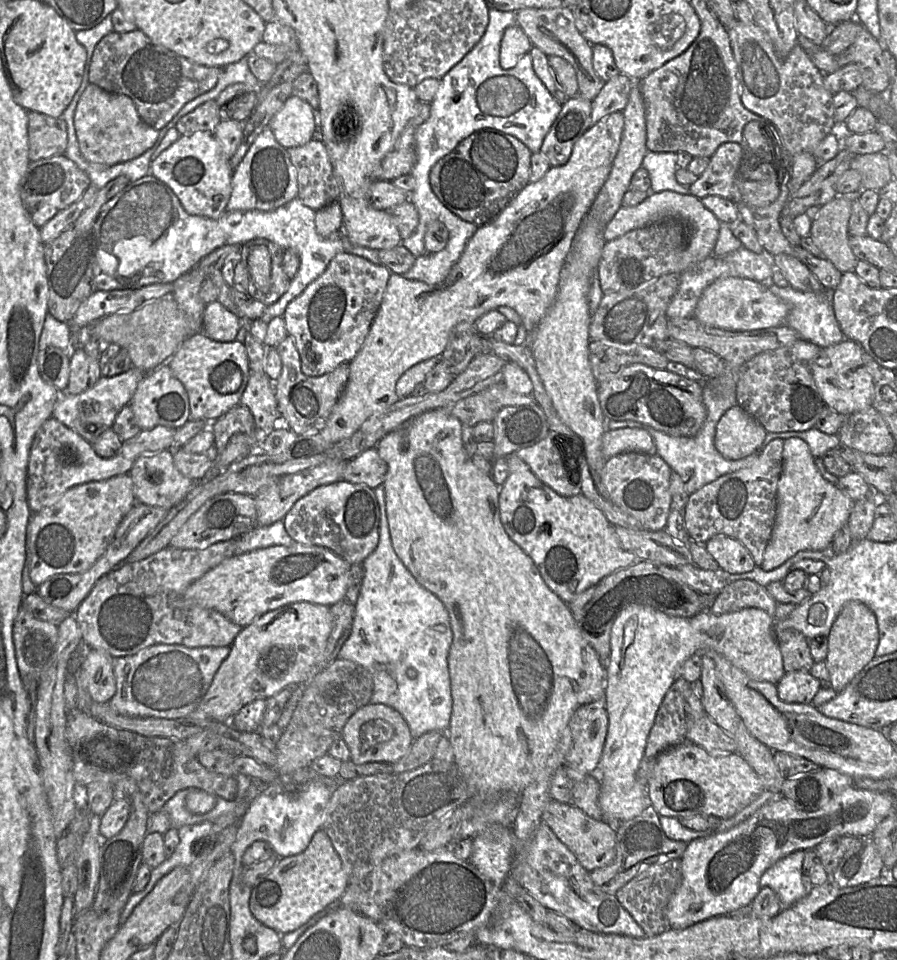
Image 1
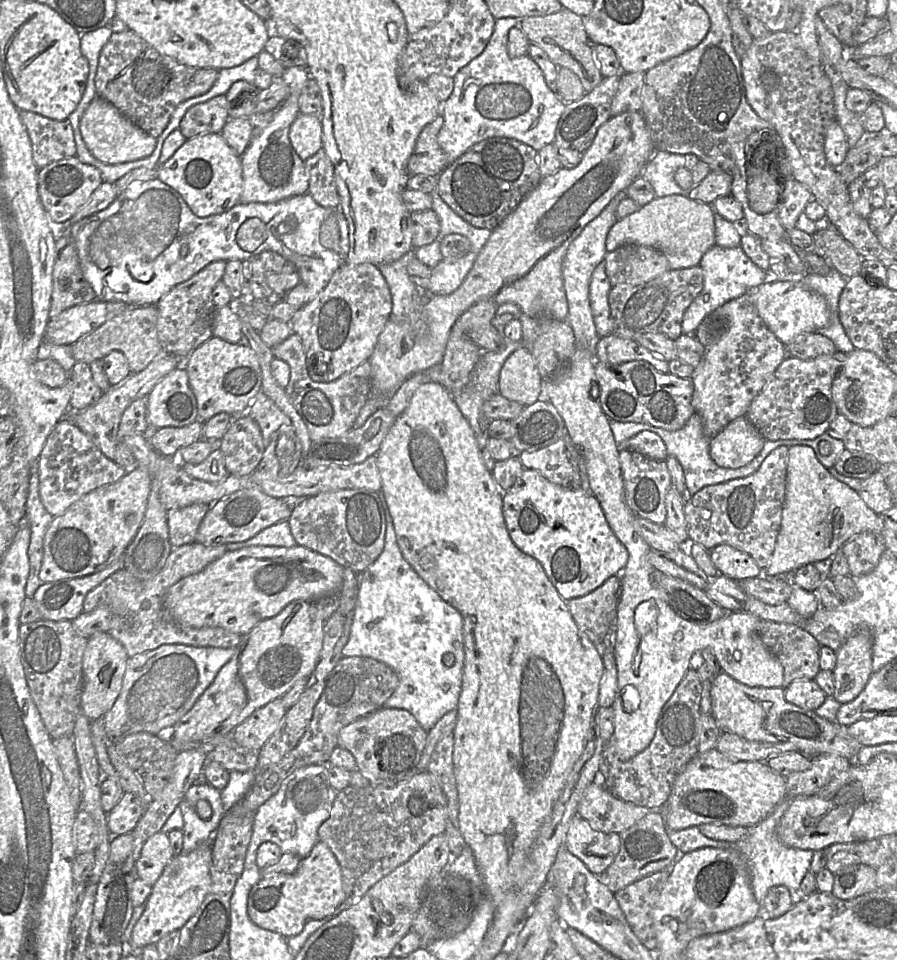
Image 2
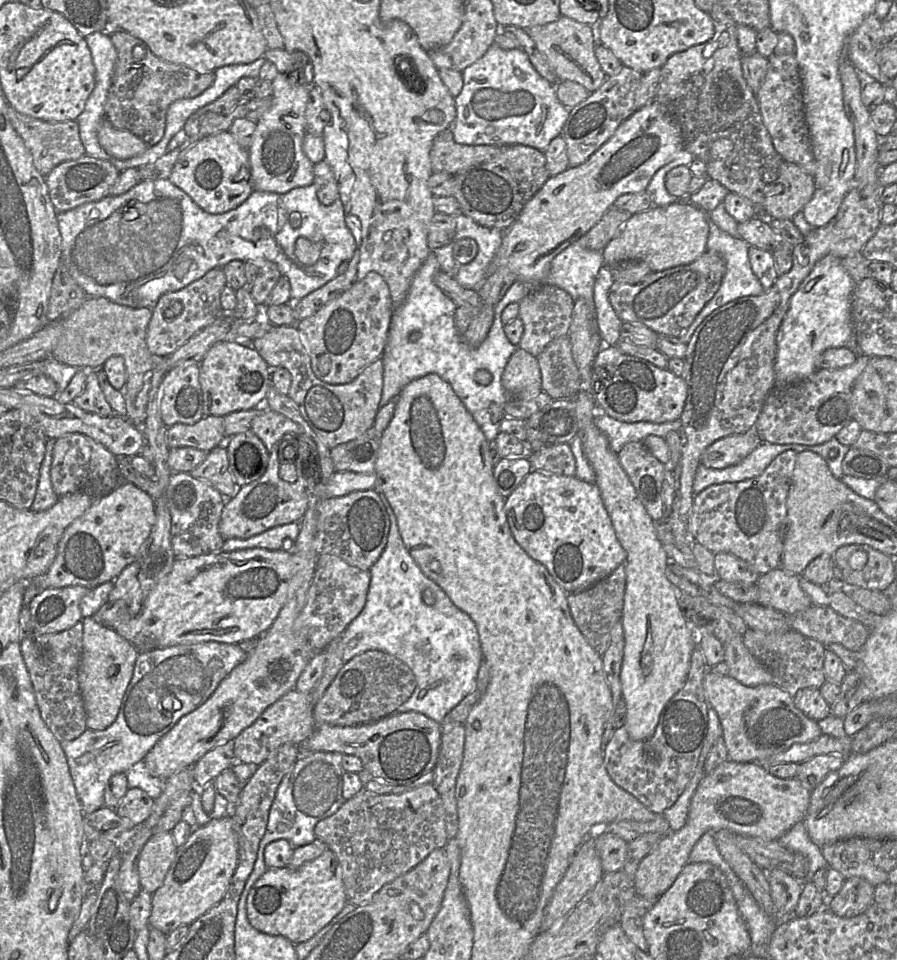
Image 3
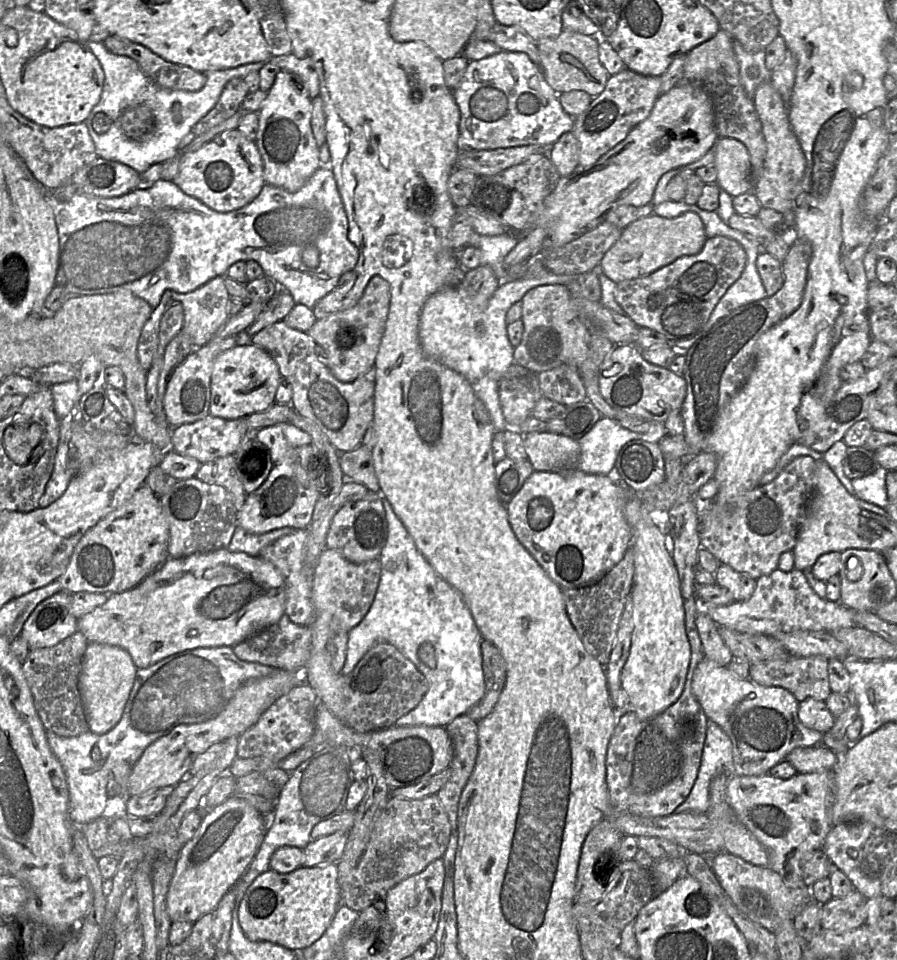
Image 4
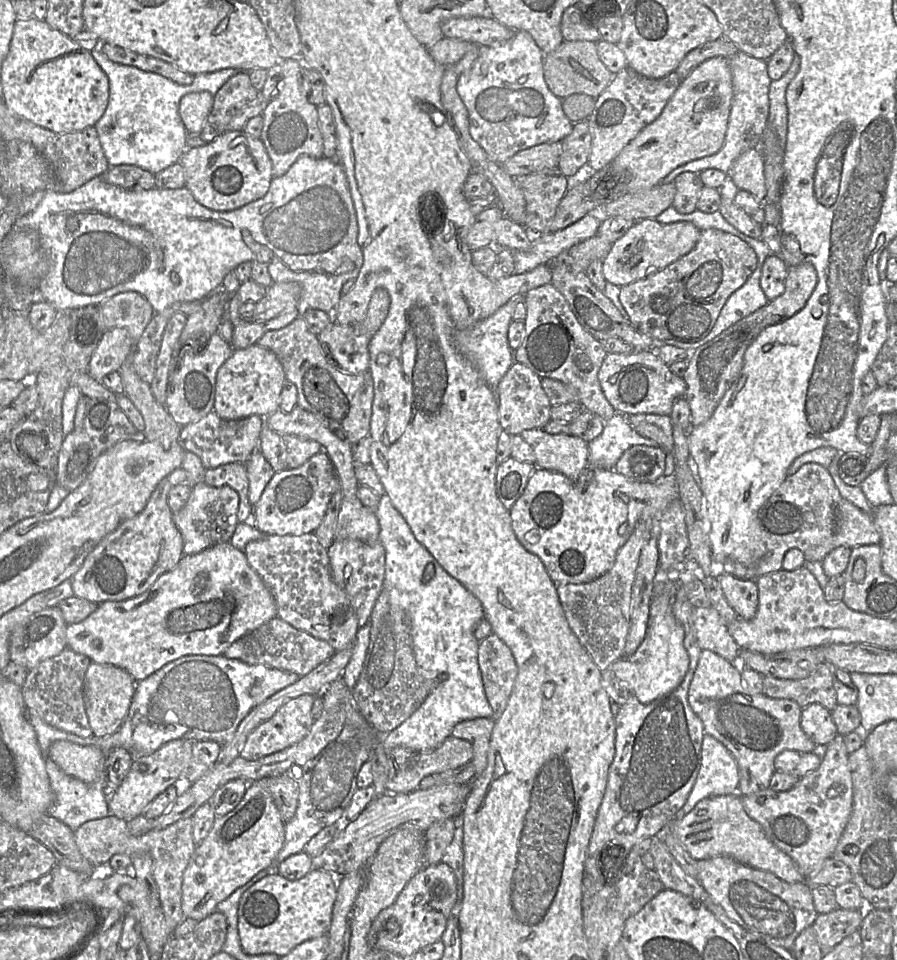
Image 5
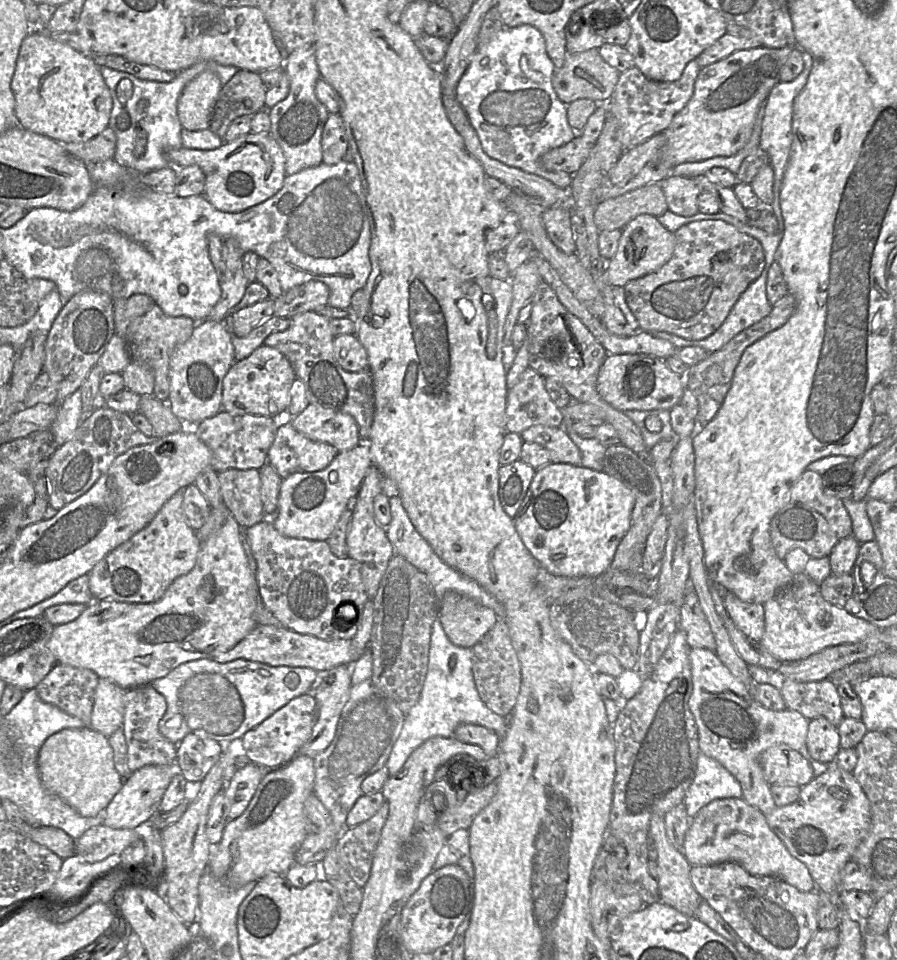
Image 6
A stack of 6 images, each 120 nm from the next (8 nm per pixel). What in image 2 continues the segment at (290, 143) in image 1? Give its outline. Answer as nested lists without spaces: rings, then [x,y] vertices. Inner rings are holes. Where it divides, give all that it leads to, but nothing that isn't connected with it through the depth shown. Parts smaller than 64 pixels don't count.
[[[299,113],[290,127],[289,139],[298,156],[307,160],[323,148],[321,119]]]

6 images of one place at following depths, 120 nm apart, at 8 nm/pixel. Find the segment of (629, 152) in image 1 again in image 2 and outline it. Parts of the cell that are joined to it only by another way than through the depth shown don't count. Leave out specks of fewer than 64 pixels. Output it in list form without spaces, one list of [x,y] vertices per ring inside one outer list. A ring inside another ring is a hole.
[[[626,190],[619,192],[597,217],[584,227],[582,232],[569,245],[562,263],[562,276],[568,302],[567,322],[573,329],[576,347],[588,349],[593,357],[600,337],[596,332],[590,306],[590,280],[596,266],[605,259],[607,253],[606,238],[611,227],[618,220],[616,210],[620,201],[625,197],[627,197]]]

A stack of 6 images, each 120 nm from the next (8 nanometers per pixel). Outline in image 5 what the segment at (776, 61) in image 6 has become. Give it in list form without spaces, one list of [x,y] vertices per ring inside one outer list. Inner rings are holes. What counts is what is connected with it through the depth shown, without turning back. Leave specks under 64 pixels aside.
[[[714,57],[711,59],[708,59],[701,63],[697,68],[695,68],[688,77],[679,85],[675,93],[672,95],[666,106],[664,107],[663,111],[659,115],[657,119],[655,119],[653,122],[645,126],[638,135],[631,140],[618,154],[618,156],[610,163],[610,167],[613,168],[615,171],[619,171],[619,173],[625,173],[628,176],[628,184],[627,184],[627,190],[628,193],[637,192],[640,190],[646,190],[653,188],[654,186],[658,185],[662,182],[662,180],[668,176],[668,174],[673,171],[675,168],[686,164],[690,161],[693,161],[695,159],[707,157],[710,155],[715,154],[718,152],[721,147],[723,146],[724,139],[726,136],[727,128],[728,128],[728,122],[729,122],[729,116],[730,116],[730,110],[731,110],[731,103],[732,103],[732,97],[733,97],[733,84],[732,84],[732,73],[731,68],[729,64],[729,58],[727,57]]]

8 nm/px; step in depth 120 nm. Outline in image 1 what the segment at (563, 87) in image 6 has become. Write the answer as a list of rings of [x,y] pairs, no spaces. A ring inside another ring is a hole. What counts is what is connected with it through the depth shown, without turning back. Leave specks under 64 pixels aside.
[[[562,6],[553,9],[526,8],[516,12],[517,24],[522,28],[534,47],[539,48],[548,57],[557,56],[569,62],[576,71],[578,96],[592,101],[605,86],[593,67],[593,45],[591,45],[576,27],[573,9]]]

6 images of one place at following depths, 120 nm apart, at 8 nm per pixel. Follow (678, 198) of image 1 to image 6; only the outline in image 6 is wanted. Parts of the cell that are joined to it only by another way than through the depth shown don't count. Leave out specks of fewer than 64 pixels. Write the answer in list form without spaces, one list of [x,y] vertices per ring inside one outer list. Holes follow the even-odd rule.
[[[638,215],[622,229],[617,251],[606,261],[606,279],[610,285],[624,288],[631,280],[650,274],[666,264],[672,257],[674,248],[674,232],[667,230],[653,215]]]

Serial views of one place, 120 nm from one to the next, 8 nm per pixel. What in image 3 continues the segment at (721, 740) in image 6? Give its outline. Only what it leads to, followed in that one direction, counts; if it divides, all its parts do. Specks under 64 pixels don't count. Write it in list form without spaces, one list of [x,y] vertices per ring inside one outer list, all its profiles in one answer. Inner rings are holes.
[[[708,669],[703,686],[709,706],[715,709],[721,721],[728,760],[763,762],[793,744],[810,742],[822,735],[817,721],[797,709],[793,697],[774,683],[745,686],[729,675],[719,675]]]

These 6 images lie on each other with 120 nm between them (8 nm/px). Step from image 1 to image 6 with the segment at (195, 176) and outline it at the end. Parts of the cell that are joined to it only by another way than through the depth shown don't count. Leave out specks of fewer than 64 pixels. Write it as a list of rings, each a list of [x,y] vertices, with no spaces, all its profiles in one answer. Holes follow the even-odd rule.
[[[249,133],[214,150],[172,149],[167,158],[173,167],[199,166],[206,176],[204,196],[223,212],[241,212],[266,201],[282,188],[286,178],[284,153],[269,133]]]

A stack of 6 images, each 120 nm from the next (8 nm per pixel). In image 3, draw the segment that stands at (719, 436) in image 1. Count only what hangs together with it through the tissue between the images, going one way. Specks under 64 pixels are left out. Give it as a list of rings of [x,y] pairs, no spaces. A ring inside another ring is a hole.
[[[754,429],[723,437],[709,445],[700,463],[713,469],[722,469],[740,463],[761,443]]]

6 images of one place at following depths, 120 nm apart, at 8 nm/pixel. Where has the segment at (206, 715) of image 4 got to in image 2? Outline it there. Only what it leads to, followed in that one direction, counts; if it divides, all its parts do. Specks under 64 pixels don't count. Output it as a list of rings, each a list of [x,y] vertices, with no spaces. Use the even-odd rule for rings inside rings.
[[[164,644],[154,650],[129,657],[121,692],[112,708],[103,716],[103,726],[107,733],[112,737],[124,737],[139,732],[158,735],[163,729],[172,727],[193,707],[234,653],[235,648]]]

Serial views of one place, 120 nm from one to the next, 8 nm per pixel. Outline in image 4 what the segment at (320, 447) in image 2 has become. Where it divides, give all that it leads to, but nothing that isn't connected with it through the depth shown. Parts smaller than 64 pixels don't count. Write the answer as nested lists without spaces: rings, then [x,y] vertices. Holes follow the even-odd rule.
[[[361,444],[352,451],[341,452],[339,459],[341,469],[348,481],[362,484],[369,491],[380,492],[372,450]]]

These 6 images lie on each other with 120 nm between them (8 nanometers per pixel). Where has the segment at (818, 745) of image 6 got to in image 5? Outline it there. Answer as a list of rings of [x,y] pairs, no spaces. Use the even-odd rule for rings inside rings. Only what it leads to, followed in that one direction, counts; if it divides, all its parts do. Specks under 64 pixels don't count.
[[[818,703],[802,708],[801,727],[816,745],[827,746],[838,734],[831,712]]]

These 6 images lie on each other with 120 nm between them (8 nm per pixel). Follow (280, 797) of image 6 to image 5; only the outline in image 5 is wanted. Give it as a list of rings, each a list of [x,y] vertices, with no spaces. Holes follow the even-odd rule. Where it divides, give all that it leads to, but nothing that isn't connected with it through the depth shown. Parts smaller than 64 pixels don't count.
[[[265,780],[248,785],[242,801],[228,814],[216,816],[208,836],[199,844],[184,871],[182,880],[182,910],[185,918],[201,921],[216,911],[219,903],[249,882],[260,871],[276,864],[276,857],[285,839],[285,822],[274,804]]]

